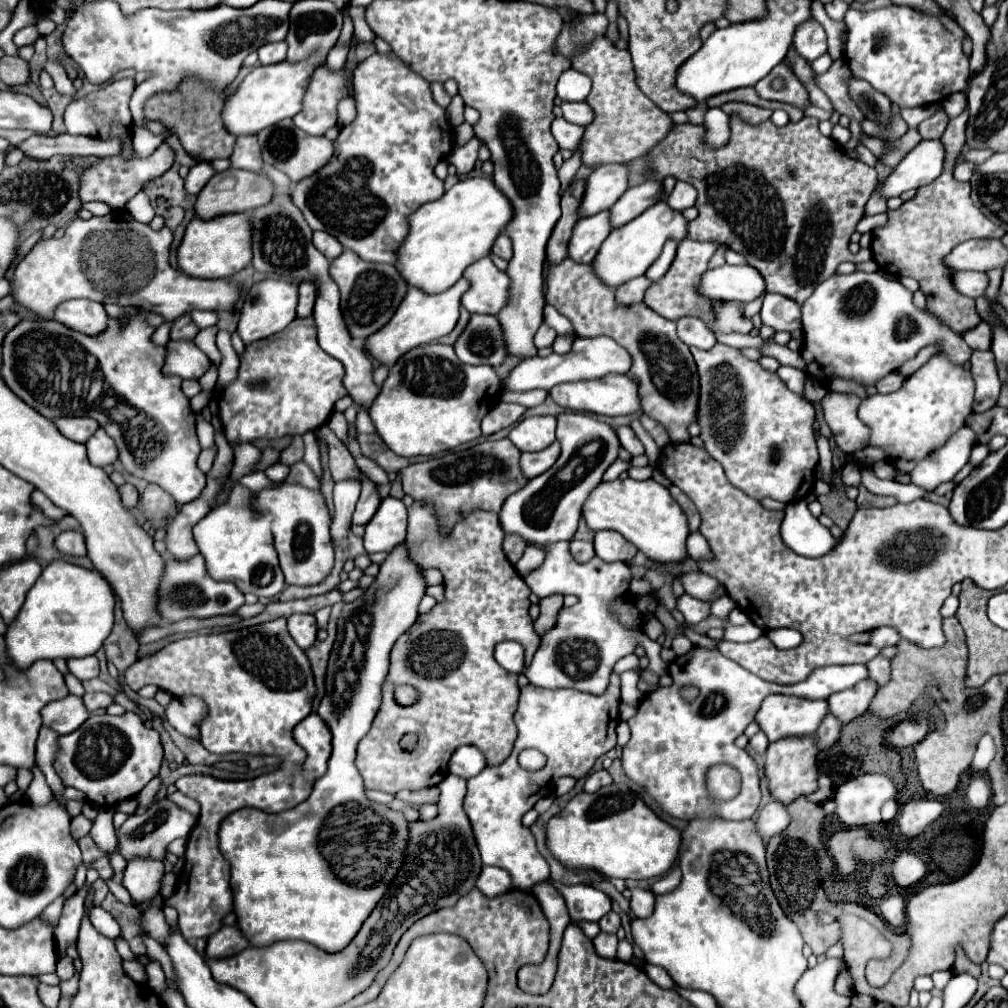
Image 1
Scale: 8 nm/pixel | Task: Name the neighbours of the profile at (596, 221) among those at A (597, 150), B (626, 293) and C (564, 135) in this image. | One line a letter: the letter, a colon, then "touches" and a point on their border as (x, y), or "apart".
A: apart
B: apart
C: apart

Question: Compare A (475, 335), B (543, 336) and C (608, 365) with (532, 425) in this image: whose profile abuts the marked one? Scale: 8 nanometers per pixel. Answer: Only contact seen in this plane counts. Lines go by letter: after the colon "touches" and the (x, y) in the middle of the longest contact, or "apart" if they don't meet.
A: apart
B: apart
C: apart

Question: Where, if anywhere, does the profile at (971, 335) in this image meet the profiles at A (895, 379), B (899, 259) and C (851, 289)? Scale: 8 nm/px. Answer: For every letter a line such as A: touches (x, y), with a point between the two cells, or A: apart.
A: apart
B: touches (971, 327)
C: touches (966, 343)

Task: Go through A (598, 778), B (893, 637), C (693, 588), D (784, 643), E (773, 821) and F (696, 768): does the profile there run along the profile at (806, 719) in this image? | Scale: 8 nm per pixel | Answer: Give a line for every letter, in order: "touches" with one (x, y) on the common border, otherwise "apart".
A: apart
B: apart
C: apart
D: apart
E: apart
F: touches (787, 694)

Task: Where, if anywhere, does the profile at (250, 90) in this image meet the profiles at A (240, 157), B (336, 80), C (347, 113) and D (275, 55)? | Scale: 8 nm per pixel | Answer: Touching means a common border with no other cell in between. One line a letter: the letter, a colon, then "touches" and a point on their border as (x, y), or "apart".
A: touches (248, 134)
B: touches (306, 92)
C: apart
D: touches (272, 63)

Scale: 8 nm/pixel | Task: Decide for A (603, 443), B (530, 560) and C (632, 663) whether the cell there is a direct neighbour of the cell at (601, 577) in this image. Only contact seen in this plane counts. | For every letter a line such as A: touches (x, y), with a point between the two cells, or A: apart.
A: touches (556, 542)
B: touches (540, 566)
C: touches (620, 659)

